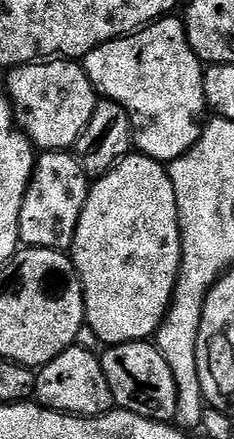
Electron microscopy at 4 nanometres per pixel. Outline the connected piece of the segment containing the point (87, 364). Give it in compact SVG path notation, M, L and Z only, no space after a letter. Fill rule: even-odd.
M75 345L67 347L54 361L36 371L35 402L42 407L49 407L63 415L80 415L84 419L93 419L113 410L110 381L102 373L100 355L90 353Z

